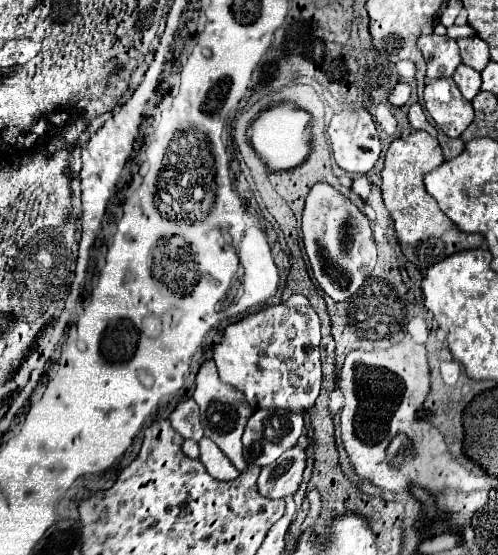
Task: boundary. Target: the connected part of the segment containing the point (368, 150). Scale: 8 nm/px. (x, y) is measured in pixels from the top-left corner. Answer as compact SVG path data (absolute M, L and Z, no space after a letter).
M368 110L338 112L328 126L328 136L332 142L336 164L350 174L366 174L368 170L372 170L372 166L376 164L380 156L380 138L378 138L378 132L374 128L374 122Z

